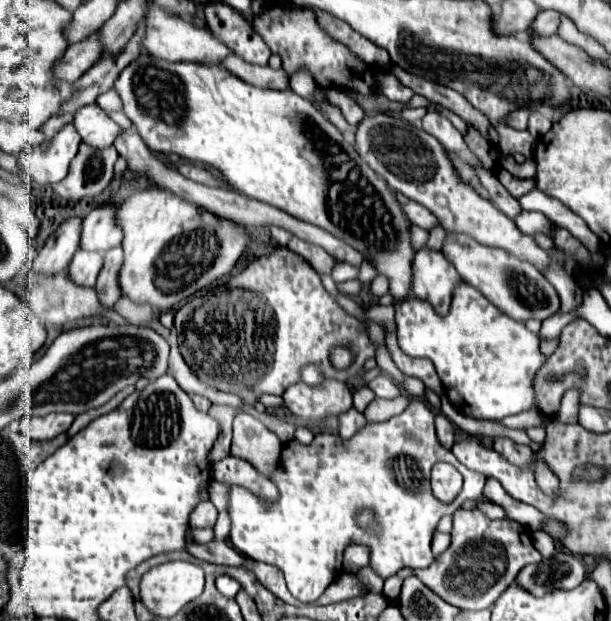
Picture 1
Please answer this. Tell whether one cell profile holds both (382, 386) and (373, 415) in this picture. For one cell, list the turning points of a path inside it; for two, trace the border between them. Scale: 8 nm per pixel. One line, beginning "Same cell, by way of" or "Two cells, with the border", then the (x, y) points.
Two cells, with the border (376, 398), (392, 400), (398, 398), (400, 395), (403, 395), (404, 393)

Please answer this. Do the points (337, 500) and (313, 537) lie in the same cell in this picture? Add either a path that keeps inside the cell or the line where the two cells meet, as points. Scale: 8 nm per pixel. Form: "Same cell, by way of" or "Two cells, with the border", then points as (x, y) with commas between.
Same cell, by way of (323, 528)

